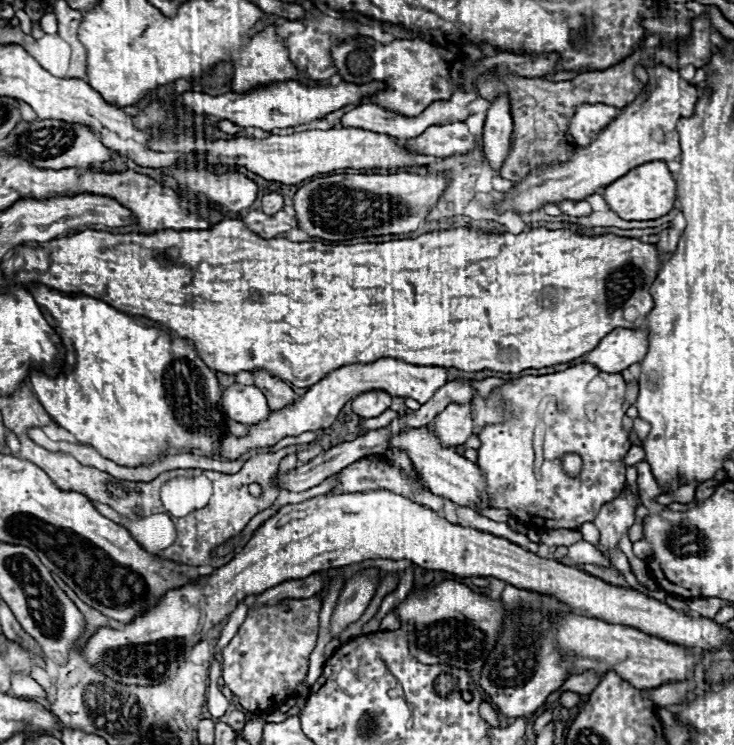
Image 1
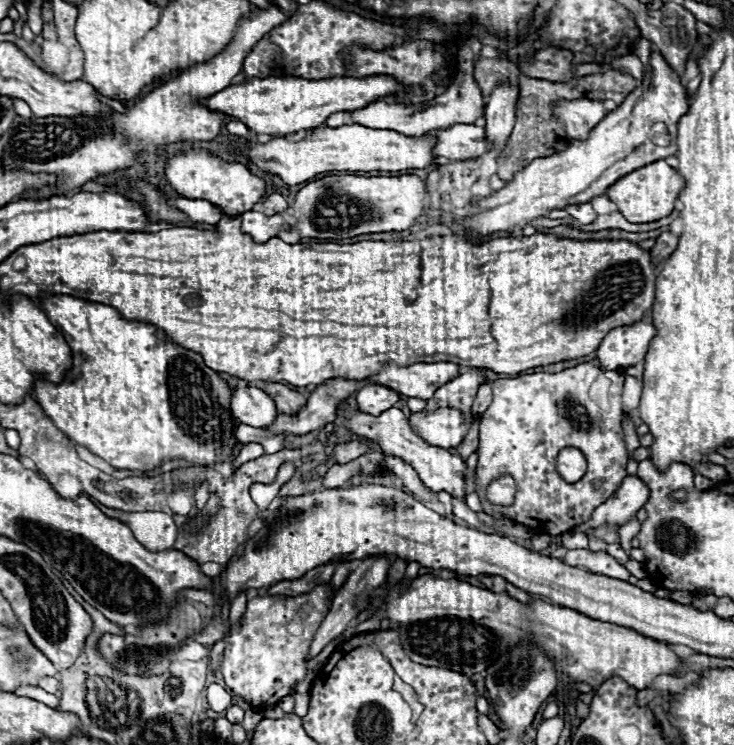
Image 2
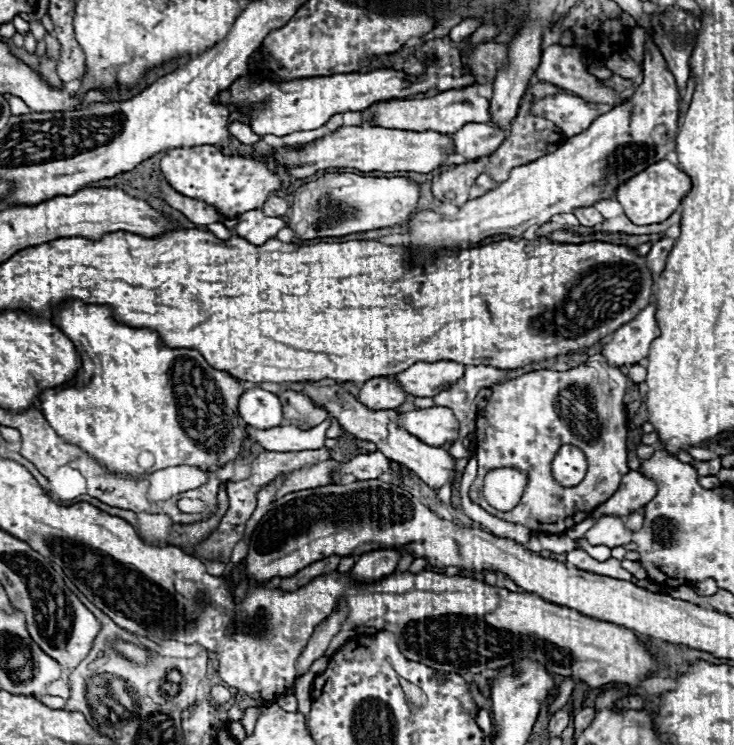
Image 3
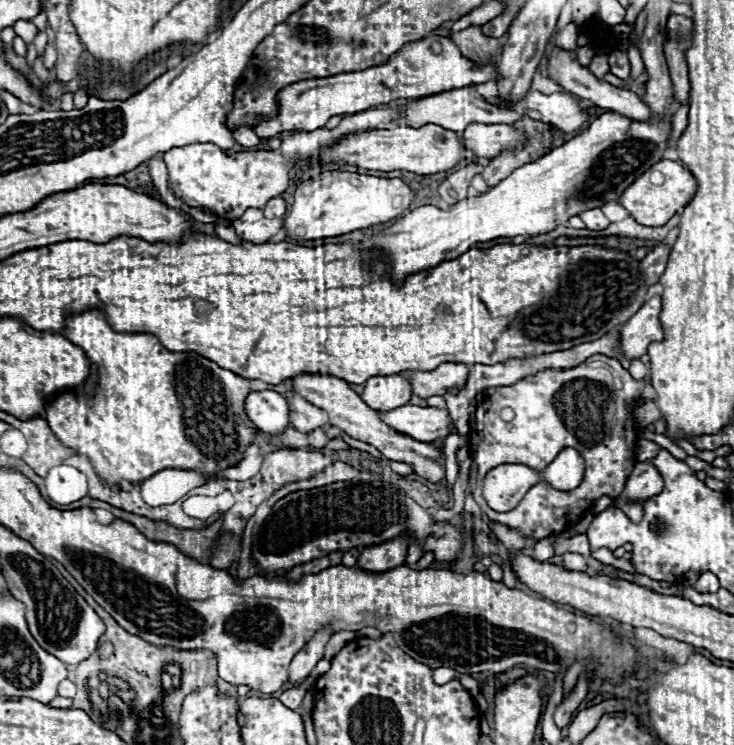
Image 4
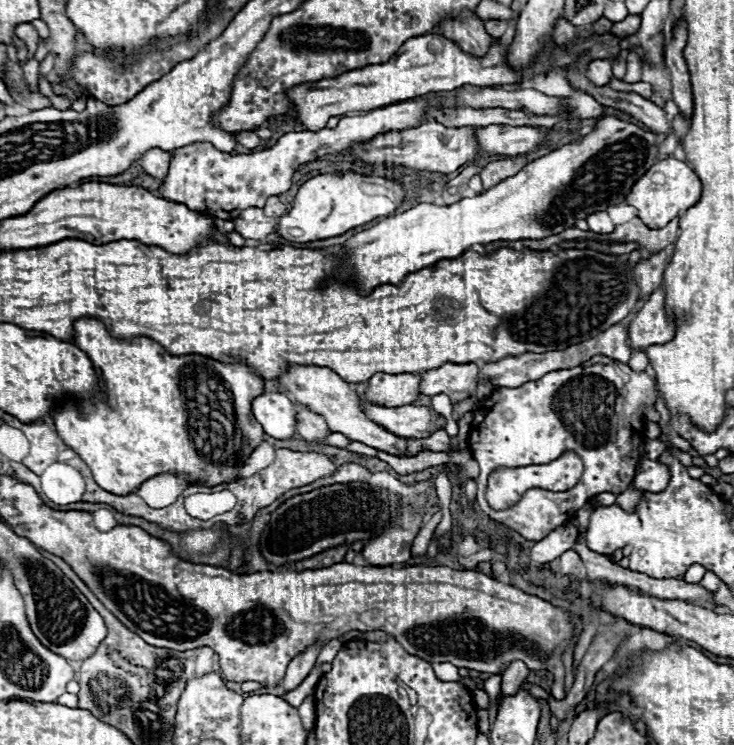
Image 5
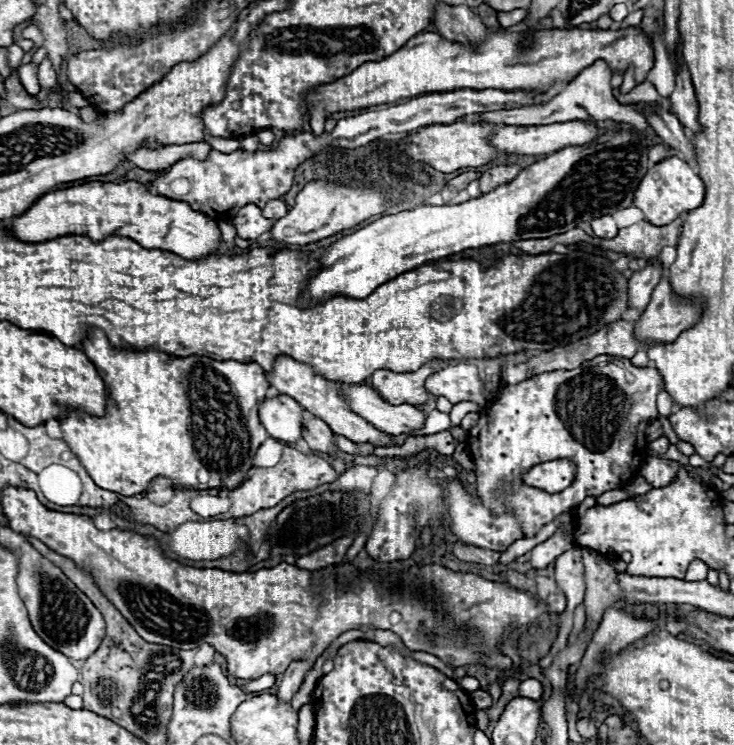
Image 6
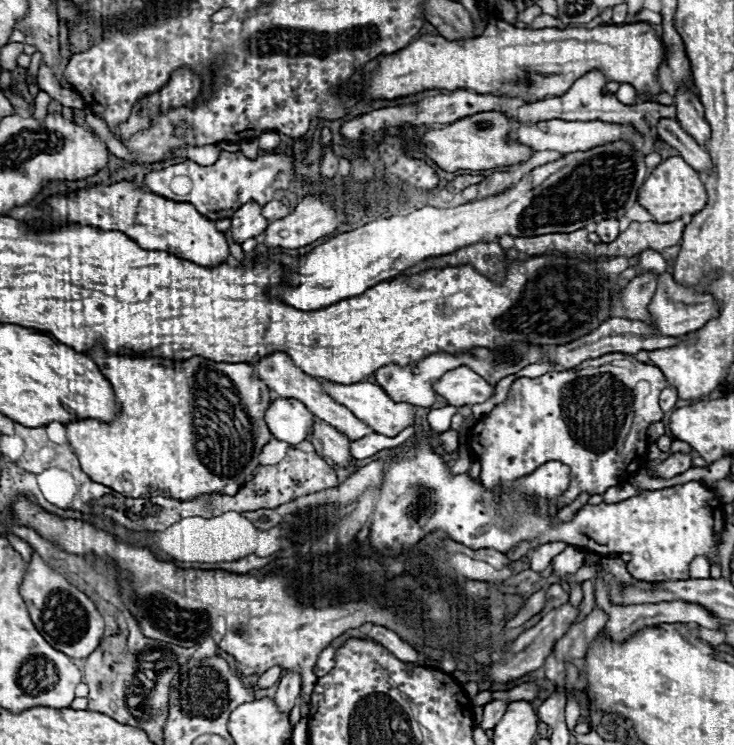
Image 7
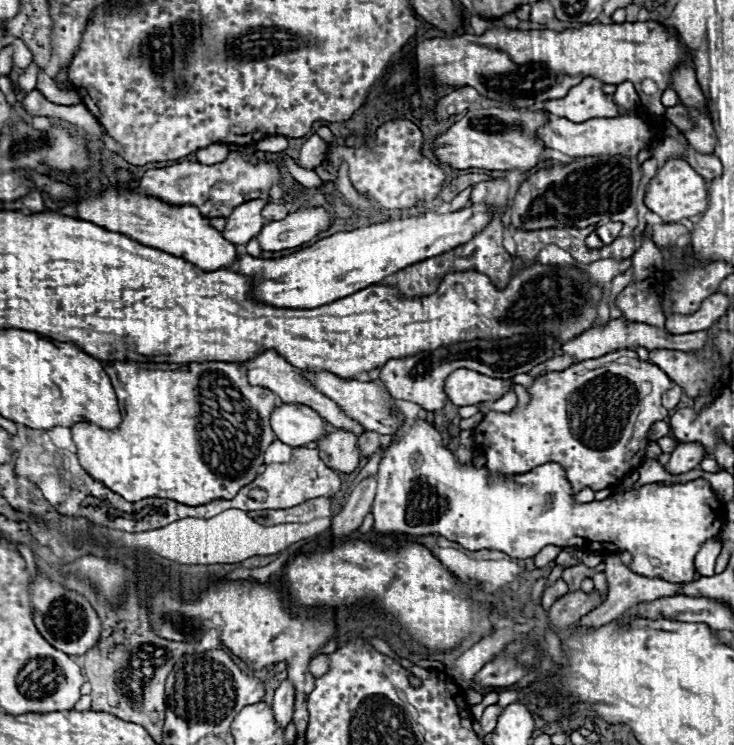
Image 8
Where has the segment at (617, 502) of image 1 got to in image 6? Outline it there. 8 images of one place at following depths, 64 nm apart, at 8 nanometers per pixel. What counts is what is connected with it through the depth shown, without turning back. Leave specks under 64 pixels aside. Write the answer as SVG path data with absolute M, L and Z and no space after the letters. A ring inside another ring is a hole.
M646 458L646 462L642 464L642 476L654 484L654 488L662 488L668 486L680 468L688 468L686 464L680 464L676 460L662 460L662 458Z

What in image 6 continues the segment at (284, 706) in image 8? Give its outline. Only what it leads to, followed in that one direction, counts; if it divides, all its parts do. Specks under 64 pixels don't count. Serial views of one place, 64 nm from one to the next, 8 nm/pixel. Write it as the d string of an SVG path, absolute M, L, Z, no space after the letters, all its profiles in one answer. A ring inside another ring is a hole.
M292 662L288 666L288 670L282 674L282 680L280 680L280 688L278 688L278 698L282 702L292 702L294 694L298 692L300 684L304 682L304 676L306 672L310 670L310 664L308 662Z

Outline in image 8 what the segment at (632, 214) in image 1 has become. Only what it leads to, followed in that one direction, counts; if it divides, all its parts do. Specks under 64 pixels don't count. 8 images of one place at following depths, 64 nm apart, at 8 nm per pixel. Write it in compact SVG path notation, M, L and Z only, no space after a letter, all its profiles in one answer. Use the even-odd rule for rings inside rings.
M668 160L658 174L650 180L650 186L644 196L644 204L658 214L664 222L680 222L702 214L708 208L708 186L706 180L686 162L686 160Z

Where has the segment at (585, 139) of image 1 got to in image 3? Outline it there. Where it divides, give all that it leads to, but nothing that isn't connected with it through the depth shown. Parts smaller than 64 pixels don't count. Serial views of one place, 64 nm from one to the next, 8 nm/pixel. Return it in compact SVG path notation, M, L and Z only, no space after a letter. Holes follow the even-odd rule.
M554 94L532 100L530 112L554 122L564 136L572 138L574 134L582 134L582 130L594 122L596 104L590 104L572 94Z

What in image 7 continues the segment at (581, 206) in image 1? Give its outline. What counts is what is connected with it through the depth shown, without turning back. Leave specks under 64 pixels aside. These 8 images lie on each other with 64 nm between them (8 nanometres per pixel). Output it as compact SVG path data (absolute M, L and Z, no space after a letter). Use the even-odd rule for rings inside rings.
M602 220L602 222L596 222L596 234L600 236L602 242L614 242L614 238L620 234L618 220Z

